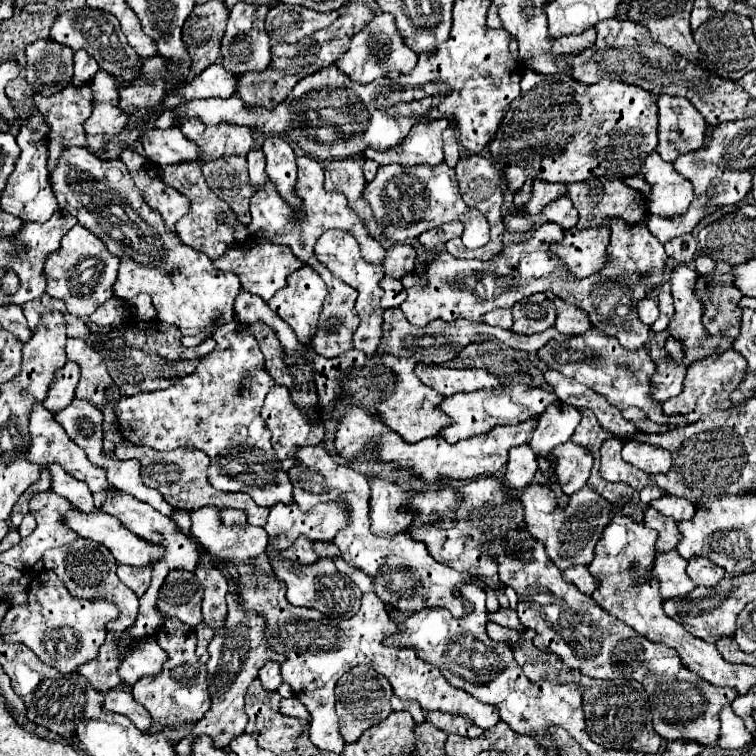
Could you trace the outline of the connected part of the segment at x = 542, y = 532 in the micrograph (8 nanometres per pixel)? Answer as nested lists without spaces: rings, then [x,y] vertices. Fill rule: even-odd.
[[[529,485],[521,493],[521,503],[525,507],[525,523],[533,537],[541,539],[541,543],[547,549],[547,555],[553,559],[553,563],[565,571],[571,565],[589,565],[593,559],[593,549],[597,545],[597,539],[601,537],[605,525],[609,523],[611,503],[601,499],[591,487],[583,487],[581,491],[573,493],[569,497],[569,503],[565,511],[557,511],[557,503],[553,499],[553,491],[549,491],[547,485]]]

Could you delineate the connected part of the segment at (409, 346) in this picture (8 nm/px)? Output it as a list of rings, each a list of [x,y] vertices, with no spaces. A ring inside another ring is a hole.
[[[399,307],[395,309],[385,309],[385,323],[383,323],[383,339],[379,343],[379,353],[385,353],[385,355],[395,355],[395,357],[415,357],[421,361],[421,363],[433,363],[433,365],[439,365],[443,361],[449,361],[453,359],[461,347],[465,347],[467,343],[473,343],[473,341],[483,341],[483,339],[489,339],[489,337],[495,337],[499,341],[503,341],[505,345],[513,347],[513,349],[521,349],[521,351],[527,351],[527,353],[533,353],[537,349],[541,349],[541,345],[545,345],[549,339],[559,339],[563,341],[565,337],[561,337],[557,333],[555,327],[551,327],[549,331],[543,331],[543,333],[537,333],[537,335],[517,335],[513,331],[505,331],[505,329],[495,329],[487,323],[471,323],[471,321],[465,321],[465,319],[457,319],[457,321],[443,321],[443,319],[435,319],[433,323],[425,325],[425,327],[415,327],[411,325],[405,315],[401,313]]]

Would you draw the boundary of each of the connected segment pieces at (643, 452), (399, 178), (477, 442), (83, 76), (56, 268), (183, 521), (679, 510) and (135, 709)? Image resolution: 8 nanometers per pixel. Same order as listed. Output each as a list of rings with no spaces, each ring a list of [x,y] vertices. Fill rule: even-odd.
[[[627,441],[623,445],[623,459],[627,463],[631,463],[633,467],[649,473],[649,475],[667,473],[671,469],[671,455],[669,455],[669,451],[665,451],[661,447],[647,445],[647,443]]]
[[[445,163],[437,167],[403,167],[403,165],[383,165],[377,171],[377,177],[365,185],[363,199],[371,205],[373,217],[383,229],[387,241],[393,243],[415,243],[415,239],[433,227],[459,221],[463,223],[463,243],[469,249],[479,249],[489,241],[489,223],[485,215],[477,209],[471,209],[463,203],[455,171]]]
[[[349,407],[349,411],[339,419],[337,435],[335,435],[335,447],[339,455],[343,457],[355,457],[371,447],[377,449],[379,461],[395,461],[399,467],[411,467],[417,477],[423,477],[427,481],[435,481],[439,477],[451,477],[451,479],[469,479],[479,475],[493,475],[497,473],[505,461],[511,447],[523,445],[529,441],[529,433],[535,429],[537,417],[531,417],[517,425],[499,425],[493,427],[485,435],[475,435],[471,439],[463,439],[457,443],[447,443],[441,437],[429,437],[415,445],[405,443],[397,433],[393,433],[389,427],[375,421],[363,407]]]
[[[77,51],[75,53],[75,75],[73,75],[75,85],[81,85],[81,83],[89,81],[97,71],[99,71],[99,67],[97,67],[97,63],[93,63],[93,59],[87,51]]]
[[[75,225],[63,239],[61,247],[55,253],[49,253],[45,259],[47,275],[47,295],[61,299],[71,315],[87,319],[99,305],[113,297],[113,283],[117,279],[119,259],[113,257],[107,247],[91,231],[81,225]]]
[[[173,511],[173,513],[171,513],[171,519],[173,519],[173,523],[177,523],[177,527],[179,527],[193,543],[197,543],[197,539],[193,539],[191,533],[189,533],[189,525],[191,525],[191,513],[189,513],[189,511]]]
[[[665,495],[653,503],[649,503],[653,509],[657,509],[661,515],[665,517],[673,517],[675,521],[685,521],[685,519],[693,519],[695,515],[695,505],[691,505],[687,499],[681,497],[673,497],[673,495]]]
[[[121,689],[107,691],[105,693],[105,709],[129,717],[139,727],[139,731],[143,731],[143,733],[147,733],[151,727],[151,715],[127,691],[121,691]]]

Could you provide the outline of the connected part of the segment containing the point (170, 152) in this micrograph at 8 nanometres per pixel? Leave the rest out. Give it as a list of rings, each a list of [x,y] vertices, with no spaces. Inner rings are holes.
[[[179,127],[149,129],[145,131],[141,143],[147,159],[155,165],[193,163],[201,157],[201,149],[191,139],[187,139]]]

